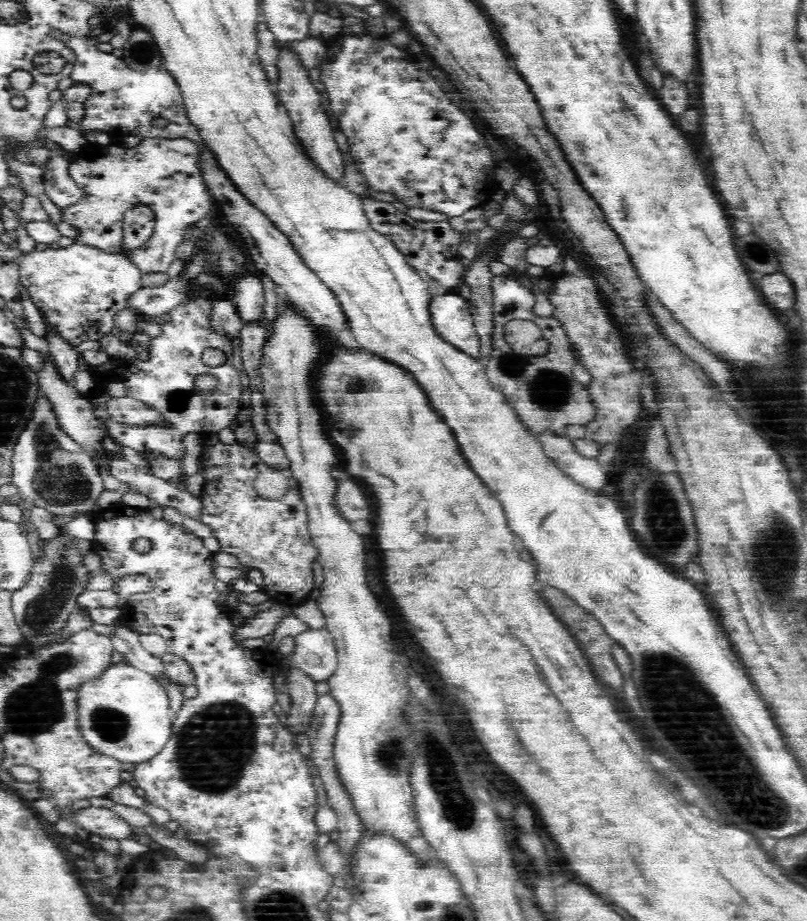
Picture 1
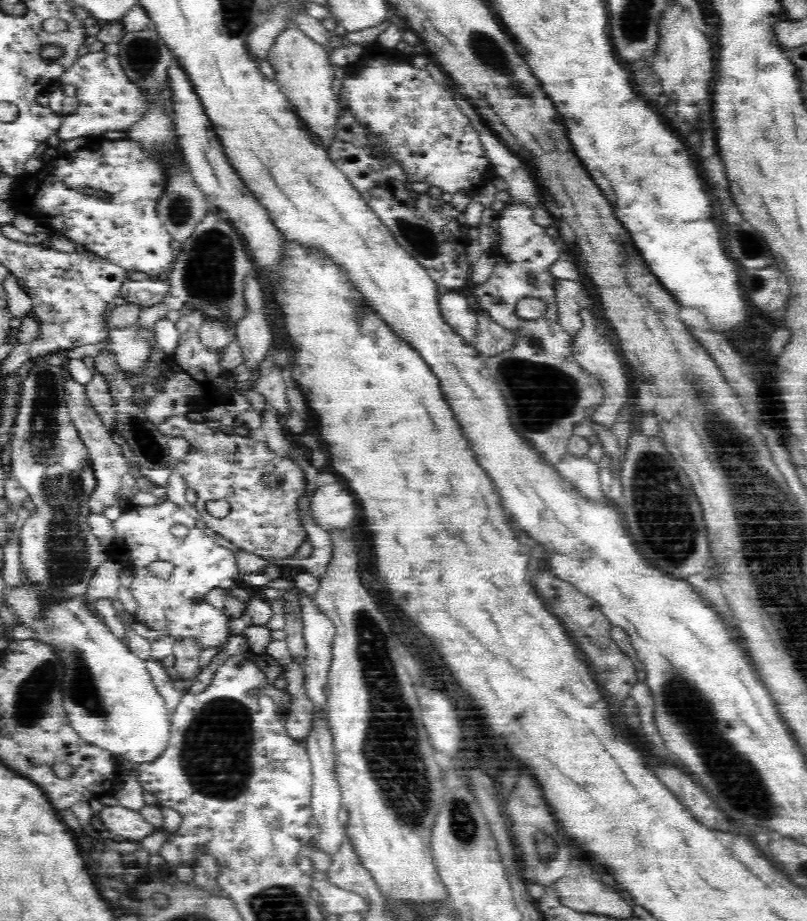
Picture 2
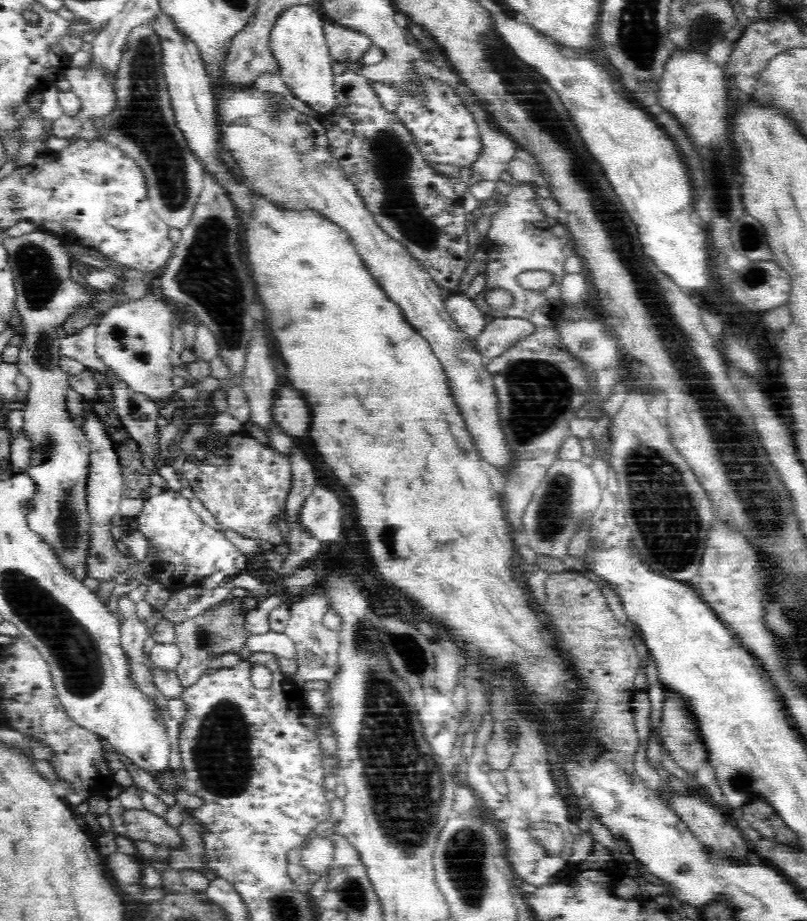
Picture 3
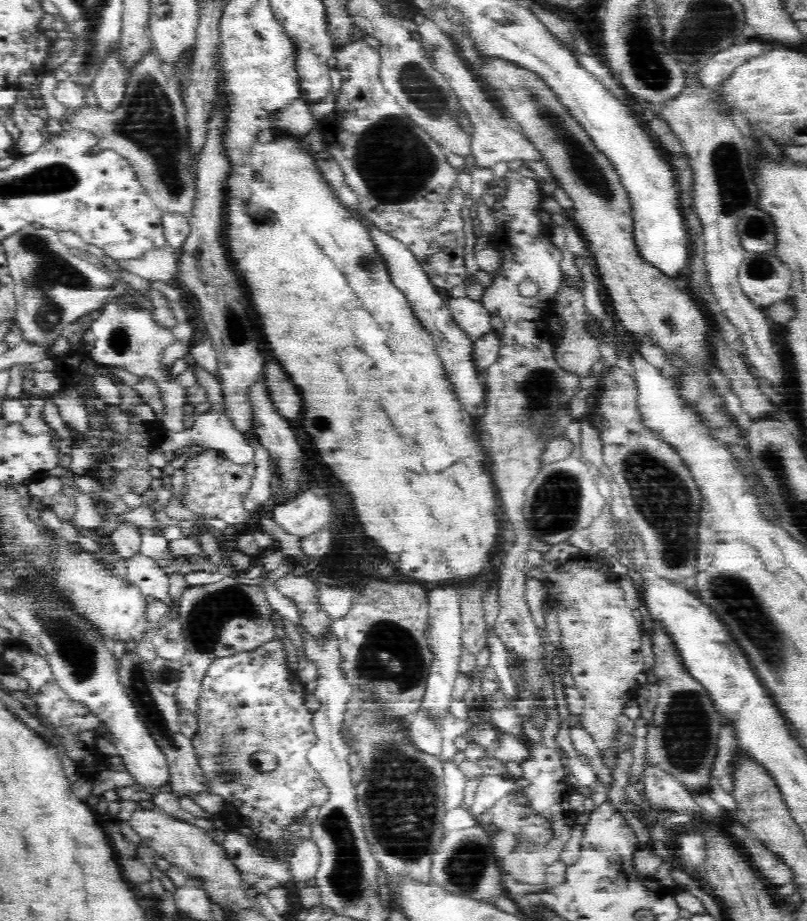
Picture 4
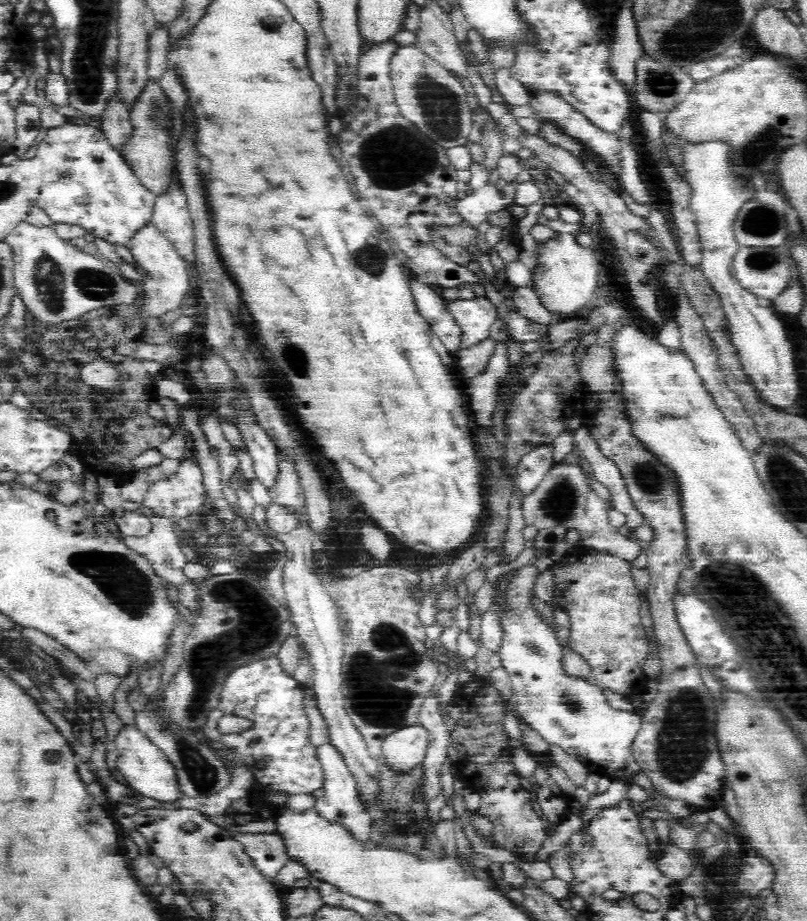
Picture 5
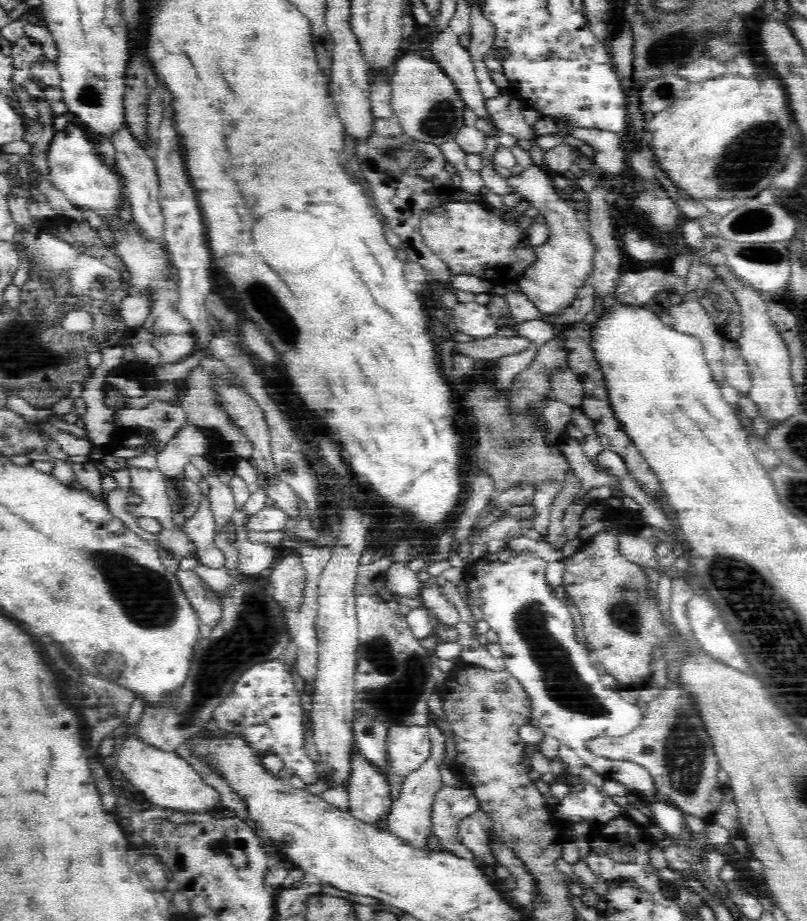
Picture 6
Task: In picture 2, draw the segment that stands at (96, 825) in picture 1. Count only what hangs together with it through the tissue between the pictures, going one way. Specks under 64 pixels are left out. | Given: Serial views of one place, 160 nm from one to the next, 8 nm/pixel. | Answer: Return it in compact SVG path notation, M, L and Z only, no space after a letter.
M108 806L101 810L99 816L107 830L122 835L130 841L141 841L144 837L158 832L161 828L147 821L138 810L124 806Z

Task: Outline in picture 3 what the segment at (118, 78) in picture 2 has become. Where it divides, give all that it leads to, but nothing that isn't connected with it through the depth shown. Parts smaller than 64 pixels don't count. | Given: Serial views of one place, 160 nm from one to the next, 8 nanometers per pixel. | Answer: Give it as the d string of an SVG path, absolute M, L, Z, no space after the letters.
M91 64L85 71L72 67L64 77L70 81L72 91L82 101L84 112L80 112L78 119L102 118L111 112L112 106L116 103L113 84L107 82L100 69L94 68Z

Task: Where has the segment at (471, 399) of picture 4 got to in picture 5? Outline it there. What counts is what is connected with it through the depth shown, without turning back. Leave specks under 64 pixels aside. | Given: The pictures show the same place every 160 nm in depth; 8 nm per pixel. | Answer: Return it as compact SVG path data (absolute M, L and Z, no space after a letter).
M409 279L409 287L413 292L415 303L421 315L430 324L429 330L438 336L452 356L457 356L463 334L454 316L448 312L448 300L435 293L430 285Z

